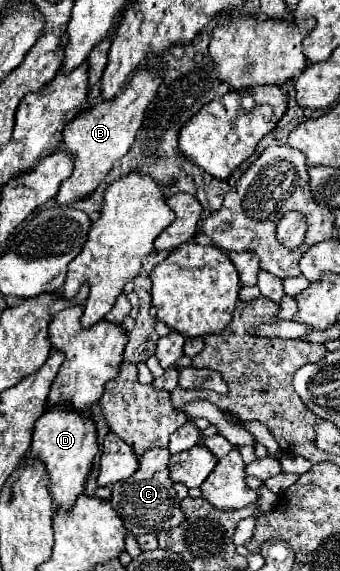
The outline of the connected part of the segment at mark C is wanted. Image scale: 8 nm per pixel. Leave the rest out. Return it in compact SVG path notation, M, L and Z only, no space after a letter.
M152 448L140 458L140 466L136 474L132 474L128 480L116 482L112 486L112 508L122 518L126 530L134 536L140 534L158 534L160 530L168 530L174 526L180 526L186 516L180 510L180 500L174 490L174 482L170 480L168 472L170 464L170 452L168 448Z

